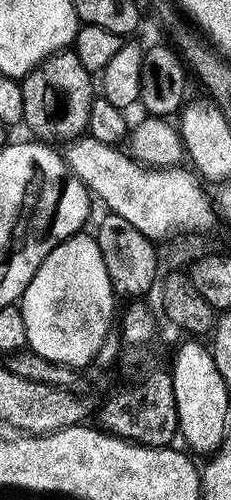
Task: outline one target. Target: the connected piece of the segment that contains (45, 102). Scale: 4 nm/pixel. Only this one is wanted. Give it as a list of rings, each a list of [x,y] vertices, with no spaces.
[[[74,50],[55,52],[20,81],[24,109],[23,124],[38,139],[47,142],[70,142],[88,131],[88,122],[95,101],[93,76],[87,72]]]

